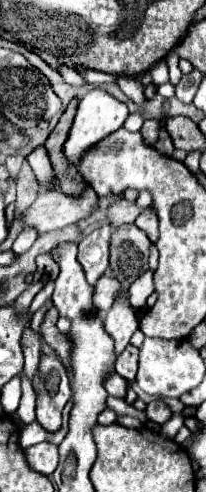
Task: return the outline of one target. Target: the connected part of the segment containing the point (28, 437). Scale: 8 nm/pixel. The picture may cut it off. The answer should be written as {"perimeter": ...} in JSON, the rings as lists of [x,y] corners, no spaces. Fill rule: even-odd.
{"perimeter":[[[70,399],[62,411],[62,426],[58,432],[51,433],[44,430],[37,421],[22,428],[18,438],[20,447],[26,449],[43,441],[59,445],[68,433],[69,414],[72,406],[73,399]]]}

